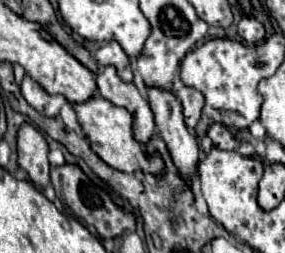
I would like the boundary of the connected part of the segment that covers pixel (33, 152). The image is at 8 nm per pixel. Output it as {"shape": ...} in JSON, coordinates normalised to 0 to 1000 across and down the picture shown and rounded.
{"shape":[[[77,486],[63,518],[63,652],[98,684],[126,739],[161,739],[175,723],[168,565],[105,486]]]}

